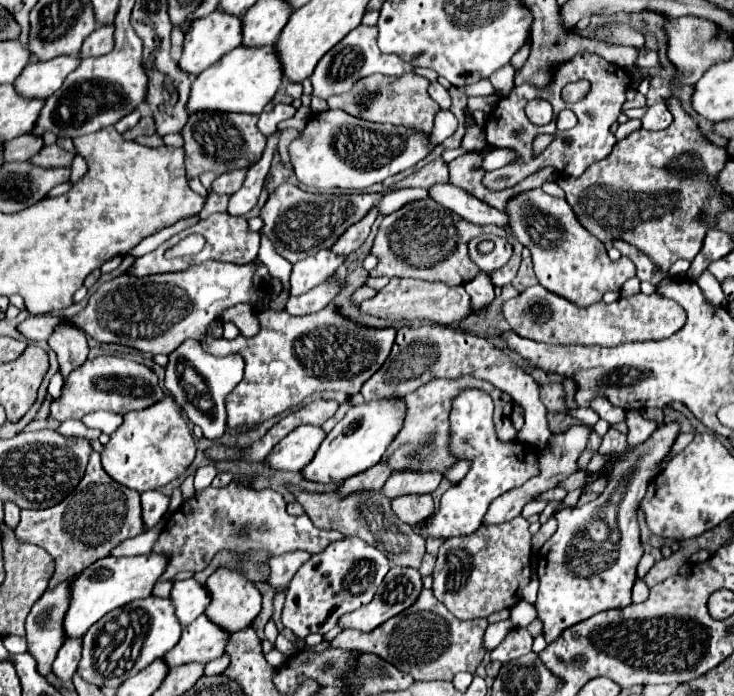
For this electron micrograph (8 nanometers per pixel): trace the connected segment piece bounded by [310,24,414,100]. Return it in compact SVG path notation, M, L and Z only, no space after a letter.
M362 24L358 28L354 28L346 38L342 38L330 52L324 54L324 58L318 62L314 74L310 76L312 86L314 86L312 94L326 100L334 94L344 94L346 90L350 90L350 86L354 86L354 82L358 82L358 78L364 78L364 76L370 76L376 72L388 74L388 76L412 72L414 66L404 62L400 56L380 52L376 38L378 38L378 28L376 26L362 26Z

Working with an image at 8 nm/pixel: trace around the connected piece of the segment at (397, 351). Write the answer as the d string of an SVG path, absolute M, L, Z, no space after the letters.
M440 324L432 326L404 326L396 334L394 348L388 356L388 360L382 364L382 368L364 382L360 394L364 400L374 398L390 398L390 394L410 394L418 386L430 382L432 378L458 378L462 374L472 374L480 380L486 380L494 384L496 388L508 392L514 402L522 404L522 408L528 412L526 424L518 432L518 440L522 444L530 444L536 450L544 450L552 432L548 428L548 410L540 402L540 386L534 382L534 378L526 372L522 372L520 366L512 364L510 356L494 346L488 338L478 338L462 328L444 328Z

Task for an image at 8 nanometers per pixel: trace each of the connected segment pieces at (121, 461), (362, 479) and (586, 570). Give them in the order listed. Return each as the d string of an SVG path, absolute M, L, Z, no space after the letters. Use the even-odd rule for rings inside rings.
M166 394L152 406L126 414L122 426L110 434L110 440L100 452L106 474L122 486L138 492L162 488L184 474L194 460L196 444L180 412L182 408L176 404L174 396Z
M378 462L370 470L364 470L362 474L354 474L346 482L342 482L342 486L338 486L338 490L340 490L340 494L350 494L350 492L358 492L358 490L382 490L382 486L390 474L392 474L390 466L386 462Z
M678 424L662 426L662 430L656 430L638 448L628 450L618 462L608 466L612 478L602 496L584 506L562 508L556 512L558 530L538 552L540 590L536 608L548 644L552 644L566 628L598 612L630 604L630 592L638 578L636 566L644 554L636 512L648 482L654 472L658 472L658 464L668 456L676 436Z

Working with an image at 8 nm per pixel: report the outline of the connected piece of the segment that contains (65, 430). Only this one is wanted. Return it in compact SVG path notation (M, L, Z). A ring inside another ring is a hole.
M66 420L66 422L62 422L62 426L58 428L58 432L62 436L80 436L80 438L86 438L86 440L96 440L102 434L100 430L86 428L80 420Z

